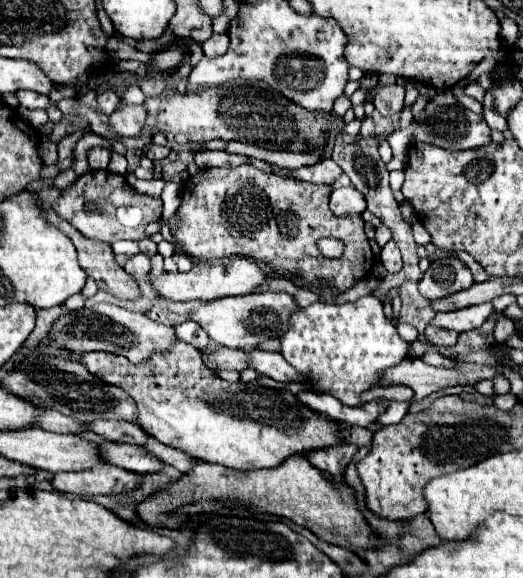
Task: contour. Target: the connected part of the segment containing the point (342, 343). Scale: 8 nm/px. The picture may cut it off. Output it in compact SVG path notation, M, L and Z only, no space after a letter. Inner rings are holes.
M366 295L354 303L344 303L344 305L324 305L324 303L316 301L310 307L294 311L290 317L290 327L282 335L280 343L282 343L280 355L300 375L306 377L306 385L310 385L316 393L334 395L338 401L342 401L348 407L364 405L362 393L378 387L382 373L386 369L402 363L408 357L408 347L410 347L410 343L406 343L398 335L396 325L390 319L386 319L386 315L382 311L382 301L374 295Z

